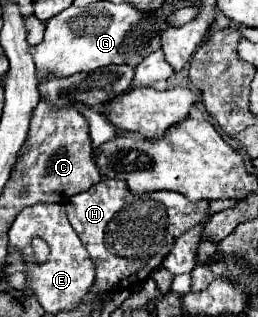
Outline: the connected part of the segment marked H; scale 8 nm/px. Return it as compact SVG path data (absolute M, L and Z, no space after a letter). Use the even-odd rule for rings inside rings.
M104 178L90 190L72 196L66 202L66 212L94 262L94 288L114 292L144 282L160 268L162 260L172 252L174 242L208 216L208 206L208 200L192 202L178 192L166 190L134 194L124 180Z

